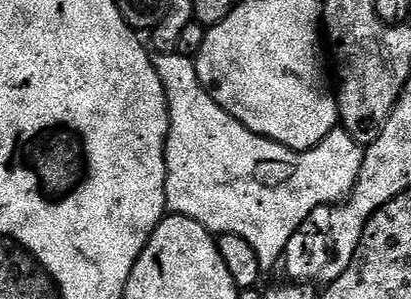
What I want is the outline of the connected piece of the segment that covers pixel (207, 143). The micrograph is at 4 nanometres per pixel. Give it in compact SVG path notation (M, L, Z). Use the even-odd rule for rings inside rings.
M167 52L167 62L163 62L161 84L165 88L169 108L169 132L167 133L167 179L165 196L167 210L172 214L189 216L197 220L212 236L232 234L249 240L261 268L265 272L280 265L289 236L301 228L301 224L318 206L338 204L357 184L361 172L364 147L360 146L349 132L337 128L321 140L319 146L311 150L290 150L280 142L274 142L255 134L245 124L241 124L199 82L195 63L190 57L178 52Z

